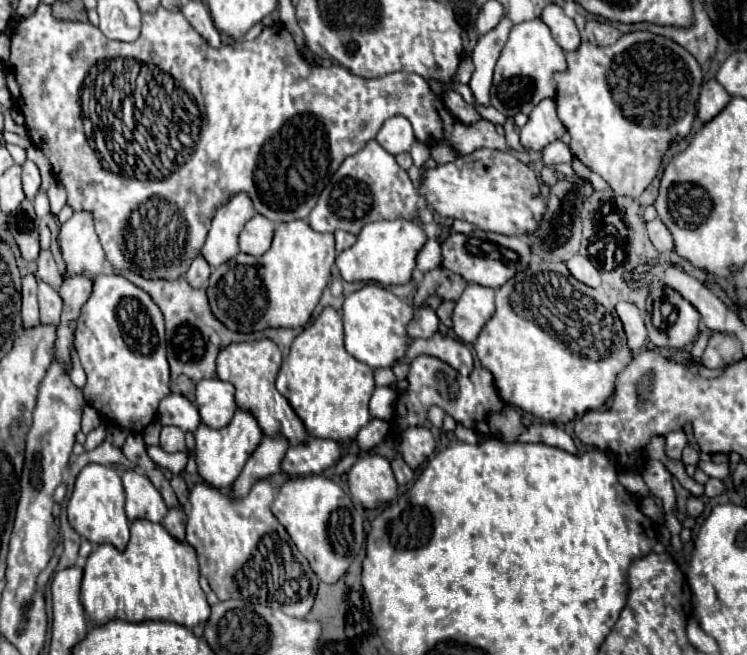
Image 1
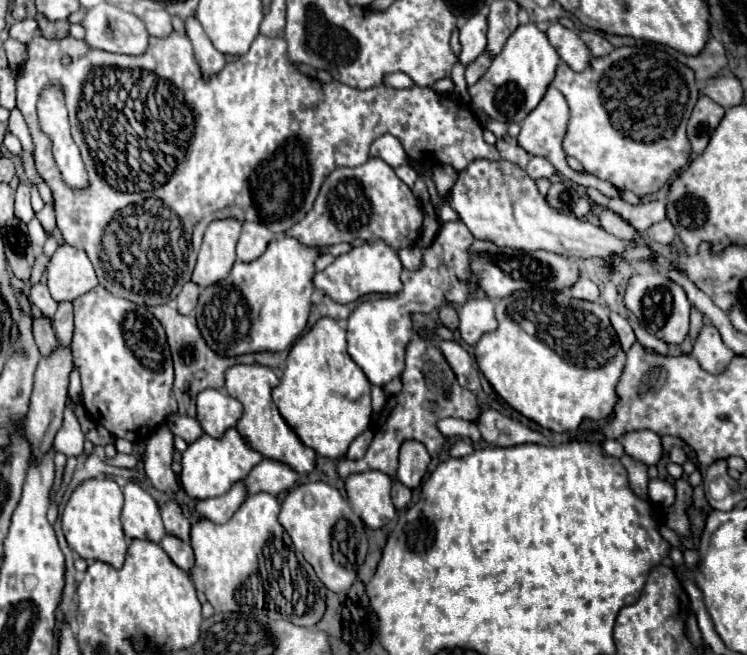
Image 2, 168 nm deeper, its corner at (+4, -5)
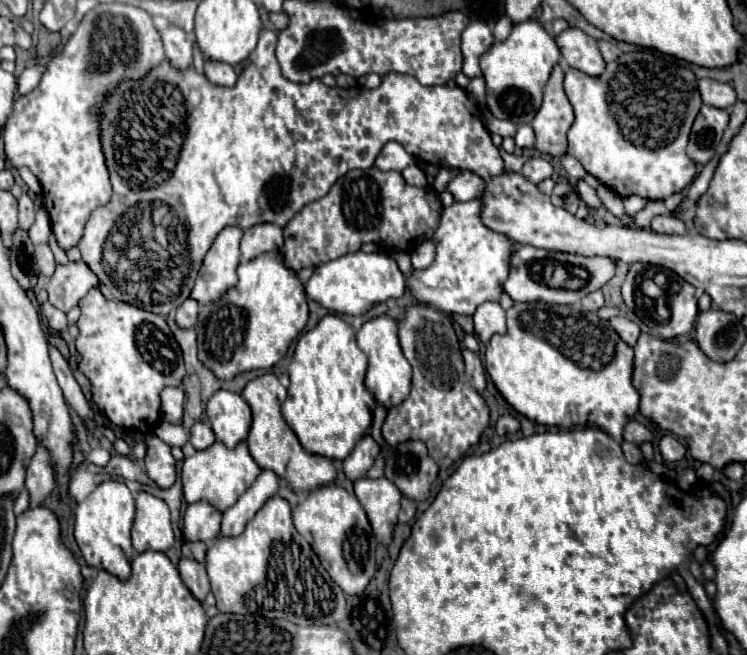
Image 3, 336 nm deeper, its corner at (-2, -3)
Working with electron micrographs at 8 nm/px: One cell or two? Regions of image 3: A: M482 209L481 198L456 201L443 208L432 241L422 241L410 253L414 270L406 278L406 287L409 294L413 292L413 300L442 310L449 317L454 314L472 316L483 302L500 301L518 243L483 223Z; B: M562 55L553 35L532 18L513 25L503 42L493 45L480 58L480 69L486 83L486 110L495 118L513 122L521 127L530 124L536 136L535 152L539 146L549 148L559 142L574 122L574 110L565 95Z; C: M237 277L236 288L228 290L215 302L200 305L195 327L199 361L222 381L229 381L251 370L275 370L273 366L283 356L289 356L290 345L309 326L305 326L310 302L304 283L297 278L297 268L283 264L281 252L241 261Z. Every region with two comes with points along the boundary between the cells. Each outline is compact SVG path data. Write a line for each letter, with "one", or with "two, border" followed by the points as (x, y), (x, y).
A: two, border (432, 240), (435, 246), (434, 259), (426, 267), (414, 269)
B: two, border (560, 62), (554, 65), (549, 74), (540, 106), (530, 123)
C: one

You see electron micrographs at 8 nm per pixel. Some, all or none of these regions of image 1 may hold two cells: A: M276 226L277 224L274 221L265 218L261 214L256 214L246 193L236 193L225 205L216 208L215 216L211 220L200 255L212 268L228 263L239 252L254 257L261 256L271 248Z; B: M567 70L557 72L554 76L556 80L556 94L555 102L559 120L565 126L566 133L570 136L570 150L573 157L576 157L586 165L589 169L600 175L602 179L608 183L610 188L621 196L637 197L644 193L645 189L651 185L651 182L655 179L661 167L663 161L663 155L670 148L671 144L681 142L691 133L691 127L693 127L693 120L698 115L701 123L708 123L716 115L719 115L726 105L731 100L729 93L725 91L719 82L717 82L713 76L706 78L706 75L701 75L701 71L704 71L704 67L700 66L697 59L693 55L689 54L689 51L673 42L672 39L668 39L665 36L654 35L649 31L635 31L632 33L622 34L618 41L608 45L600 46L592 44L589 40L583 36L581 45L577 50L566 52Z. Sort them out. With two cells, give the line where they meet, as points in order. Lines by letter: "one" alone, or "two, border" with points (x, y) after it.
A: two, border (256, 214), (241, 229), (237, 240), (240, 251)
B: two, border (705, 77), (698, 92), (696, 114)

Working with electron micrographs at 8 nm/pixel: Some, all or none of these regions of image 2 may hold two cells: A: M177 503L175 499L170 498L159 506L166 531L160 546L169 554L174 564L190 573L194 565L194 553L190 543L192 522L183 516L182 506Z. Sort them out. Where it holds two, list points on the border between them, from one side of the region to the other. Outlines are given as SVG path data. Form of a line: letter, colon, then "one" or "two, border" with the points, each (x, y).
A: two, border (166, 533), (171, 532), (189, 541)

